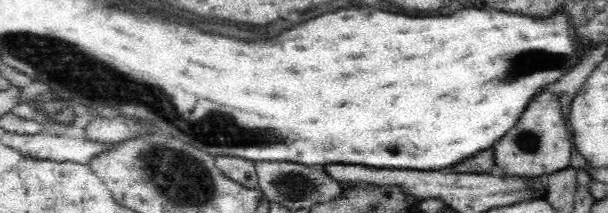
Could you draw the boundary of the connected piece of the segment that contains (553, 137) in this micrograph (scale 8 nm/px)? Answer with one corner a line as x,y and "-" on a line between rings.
541,92
533,98
521,115
517,126
513,126
503,138
492,147
495,163
505,174
529,179
545,178
570,168
571,142
565,129
565,120
556,96

